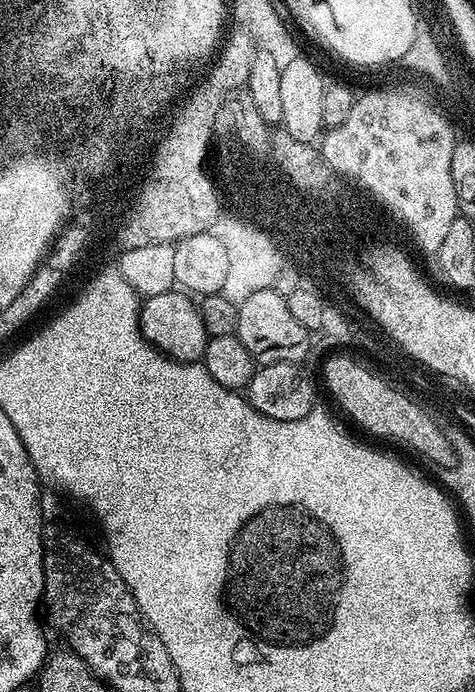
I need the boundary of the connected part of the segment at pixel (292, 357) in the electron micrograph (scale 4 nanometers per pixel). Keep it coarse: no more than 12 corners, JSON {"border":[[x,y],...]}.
{"border":[[272,287],[237,307],[257,365],[303,361],[310,333]]}

